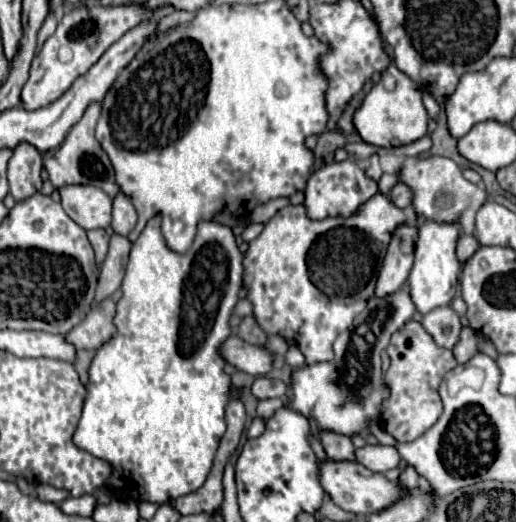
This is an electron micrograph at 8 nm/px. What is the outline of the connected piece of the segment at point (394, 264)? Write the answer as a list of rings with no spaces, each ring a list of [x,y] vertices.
[[[401,224],[391,238],[383,268],[379,272],[379,280],[377,280],[377,288],[375,288],[375,296],[387,296],[397,292],[411,270],[413,264],[413,252],[415,252],[415,236],[417,236],[417,226],[409,226],[409,224]]]

